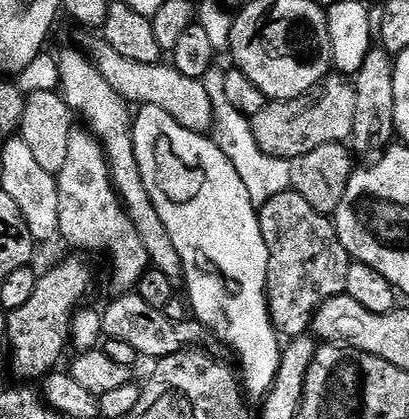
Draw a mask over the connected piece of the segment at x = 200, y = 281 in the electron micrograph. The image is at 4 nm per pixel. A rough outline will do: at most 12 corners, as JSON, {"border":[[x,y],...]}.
{"border":[[151,105],[133,163],[192,314],[266,396],[267,247],[216,141]]}

